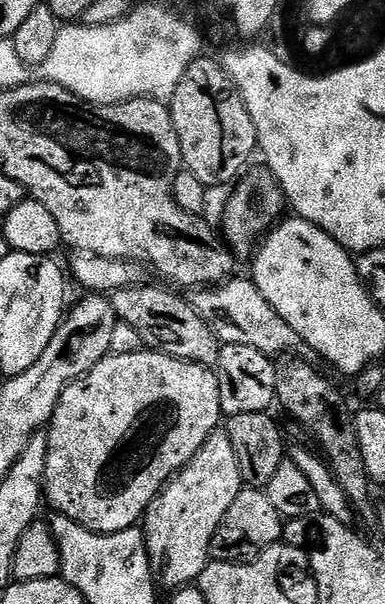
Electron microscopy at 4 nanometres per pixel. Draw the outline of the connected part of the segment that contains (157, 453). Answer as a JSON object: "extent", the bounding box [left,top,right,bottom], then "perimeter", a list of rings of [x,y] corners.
{"extent":[44,350,223,532],"perimeter":[[[142,350],[135,354],[112,354],[105,356],[87,375],[69,384],[67,390],[59,398],[59,406],[55,406],[55,414],[48,422],[47,435],[49,438],[49,453],[47,454],[47,468],[45,470],[44,499],[54,509],[54,513],[66,516],[89,532],[122,532],[134,527],[144,517],[150,502],[161,493],[161,489],[195,458],[195,454],[207,442],[212,432],[218,431],[223,409],[219,398],[219,382],[217,373],[212,367],[196,364],[190,360],[180,360],[162,352]]]}

